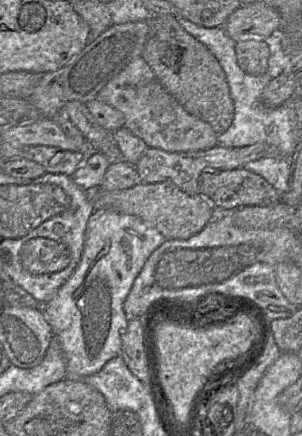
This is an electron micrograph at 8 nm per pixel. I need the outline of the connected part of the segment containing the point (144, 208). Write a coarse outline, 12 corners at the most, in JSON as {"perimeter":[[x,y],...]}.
{"perimeter":[[171,182],[91,192],[94,210],[140,218],[185,240],[215,207]]}

